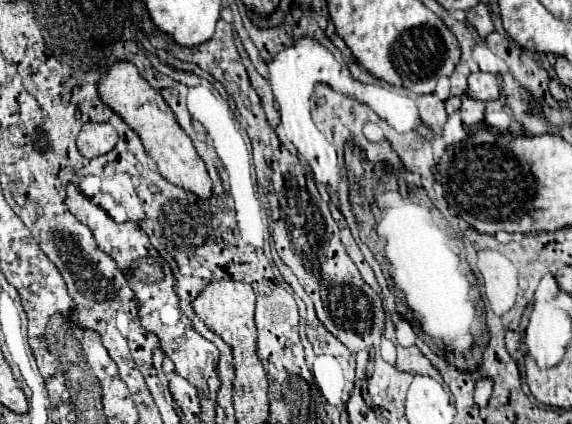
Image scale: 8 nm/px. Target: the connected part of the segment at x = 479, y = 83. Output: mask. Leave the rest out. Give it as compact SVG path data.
M477 71L469 77L469 95L481 101L493 101L499 99L501 95L501 87L499 87L499 79L493 73L483 73Z

